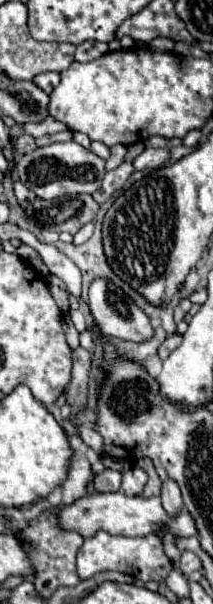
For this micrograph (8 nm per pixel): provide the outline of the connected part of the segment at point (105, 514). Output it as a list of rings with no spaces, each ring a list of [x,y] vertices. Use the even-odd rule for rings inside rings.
[[[113,492],[113,494],[85,494],[81,498],[77,498],[77,502],[69,504],[69,506],[61,506],[61,508],[53,508],[51,512],[57,518],[57,524],[61,526],[61,530],[73,530],[79,532],[83,538],[89,538],[93,534],[97,534],[99,530],[105,530],[109,534],[119,534],[119,536],[147,536],[151,532],[155,532],[157,528],[172,525],[172,535],[168,535],[168,541],[162,541],[163,548],[167,552],[167,556],[173,562],[179,562],[181,552],[177,550],[175,540],[177,538],[190,537],[197,535],[197,528],[191,515],[185,510],[181,510],[177,516],[172,517],[165,514],[163,506],[161,506],[161,498],[159,496],[151,496],[151,498],[129,498],[123,492]]]

